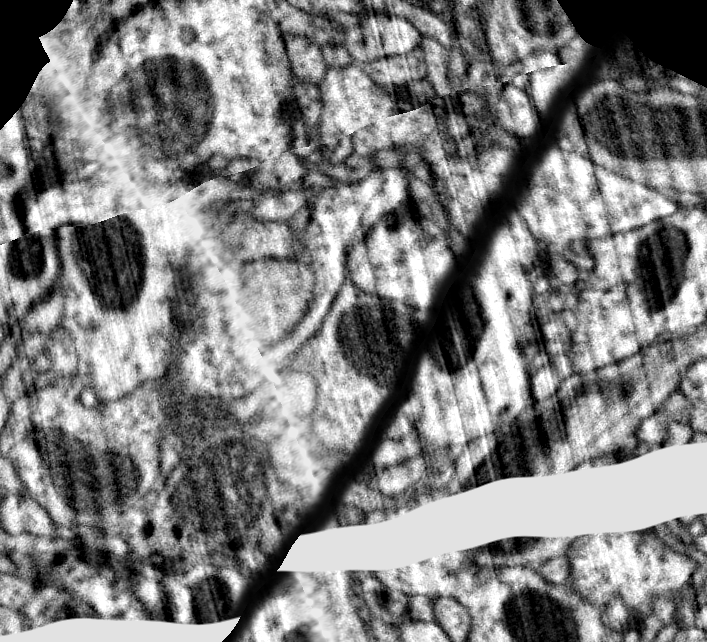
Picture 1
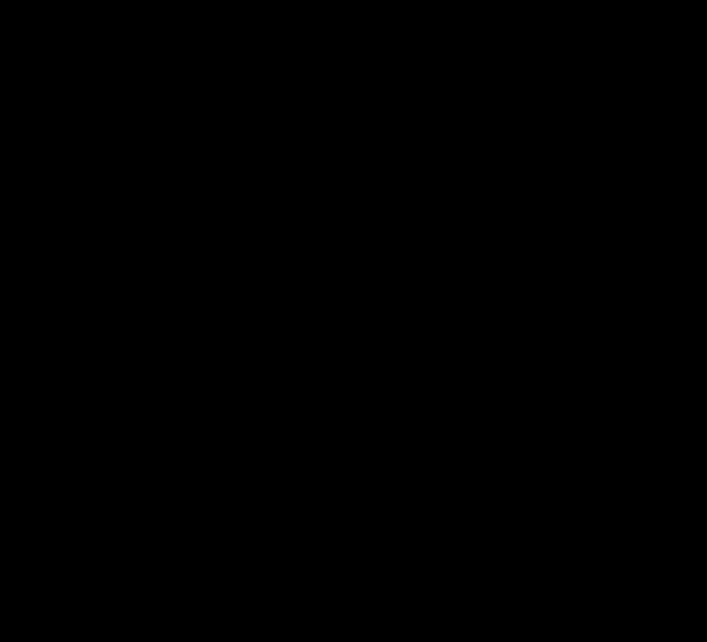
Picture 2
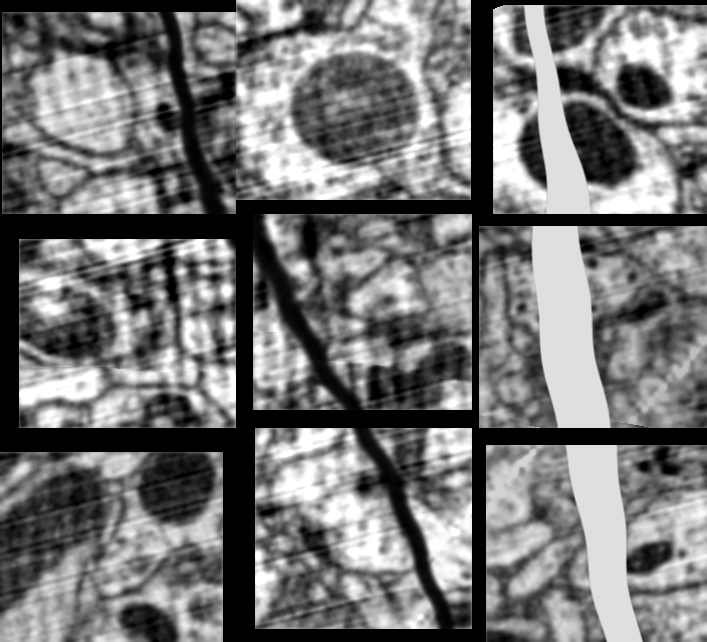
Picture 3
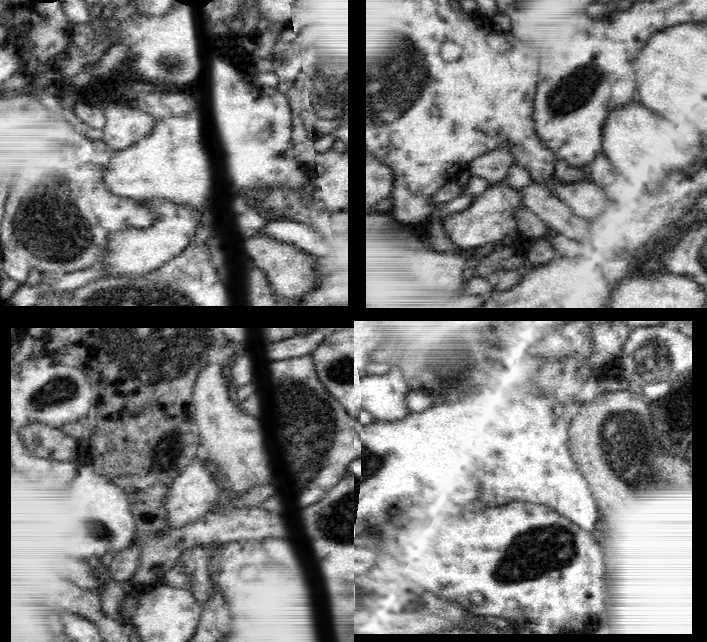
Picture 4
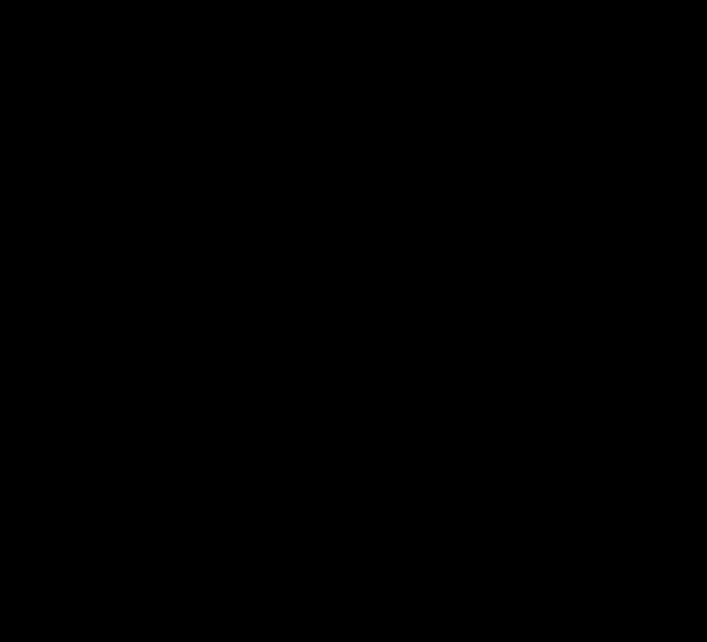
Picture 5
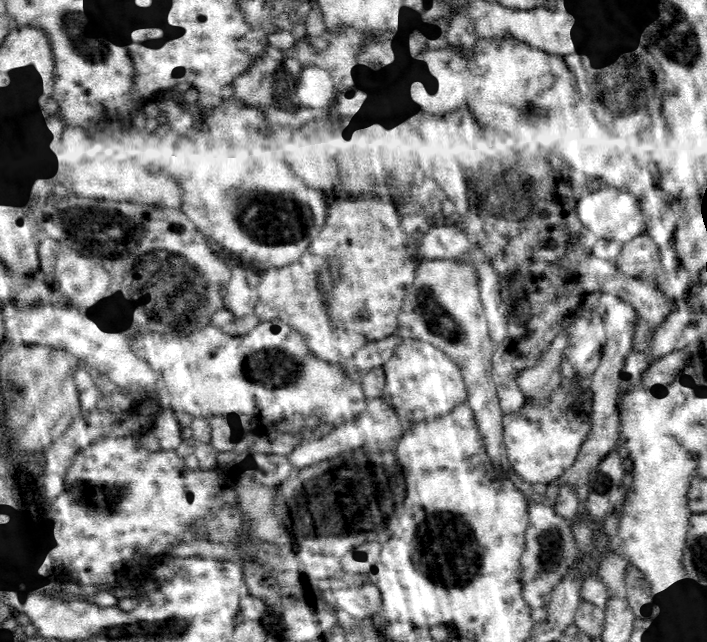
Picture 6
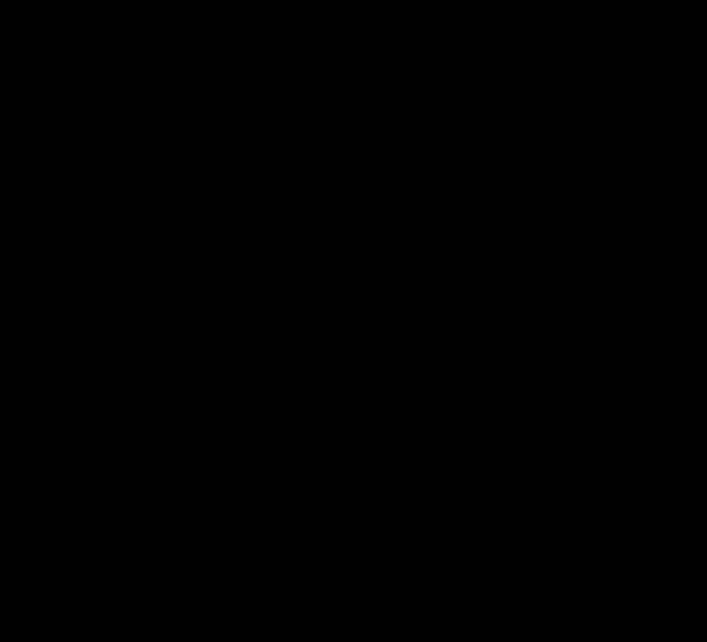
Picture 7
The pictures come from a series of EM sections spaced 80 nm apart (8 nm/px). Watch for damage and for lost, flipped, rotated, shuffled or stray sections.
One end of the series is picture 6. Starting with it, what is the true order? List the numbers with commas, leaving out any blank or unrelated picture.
6, 4, 1, 3

